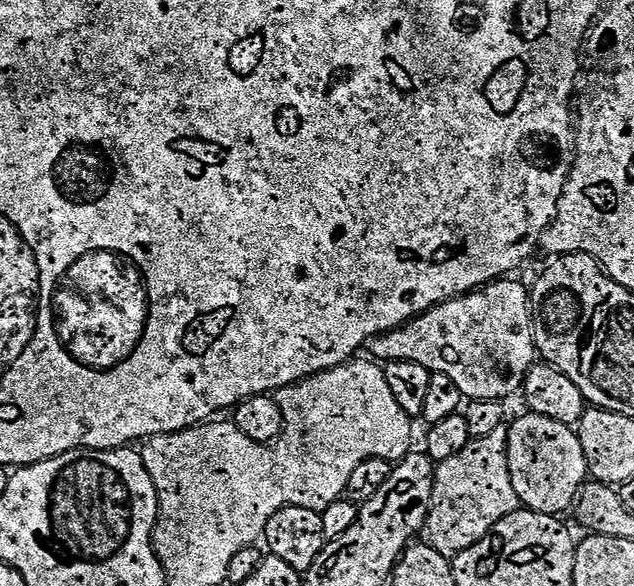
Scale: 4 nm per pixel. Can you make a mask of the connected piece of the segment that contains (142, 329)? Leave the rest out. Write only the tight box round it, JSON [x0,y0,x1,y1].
[57,277,151,375]

